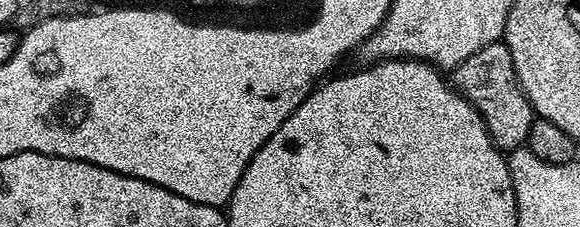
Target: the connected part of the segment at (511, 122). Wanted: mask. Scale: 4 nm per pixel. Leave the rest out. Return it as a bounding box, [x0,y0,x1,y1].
[452,41,536,152]

